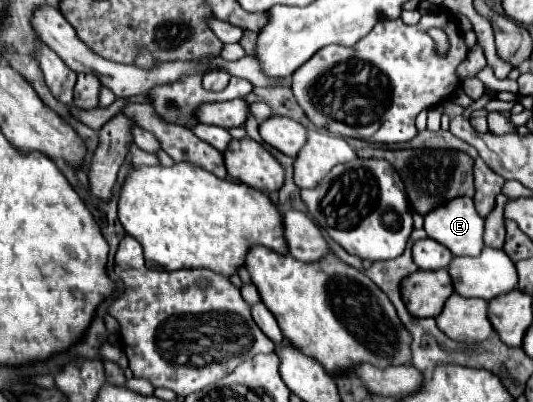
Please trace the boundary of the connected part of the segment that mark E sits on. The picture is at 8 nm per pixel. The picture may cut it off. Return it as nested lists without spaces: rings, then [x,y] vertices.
[[[473,198],[451,200],[425,216],[425,232],[451,250],[453,256],[479,256],[483,250],[485,222],[477,214]]]

